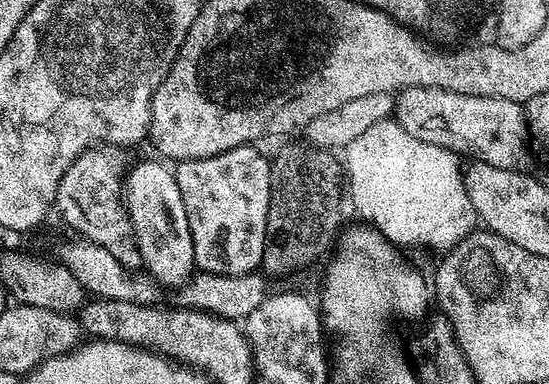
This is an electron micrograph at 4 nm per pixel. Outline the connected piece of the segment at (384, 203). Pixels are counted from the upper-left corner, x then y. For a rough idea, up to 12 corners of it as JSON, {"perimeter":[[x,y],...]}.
{"perimeter":[[376,128],[346,168],[396,246],[448,250],[478,219],[453,149]]}

